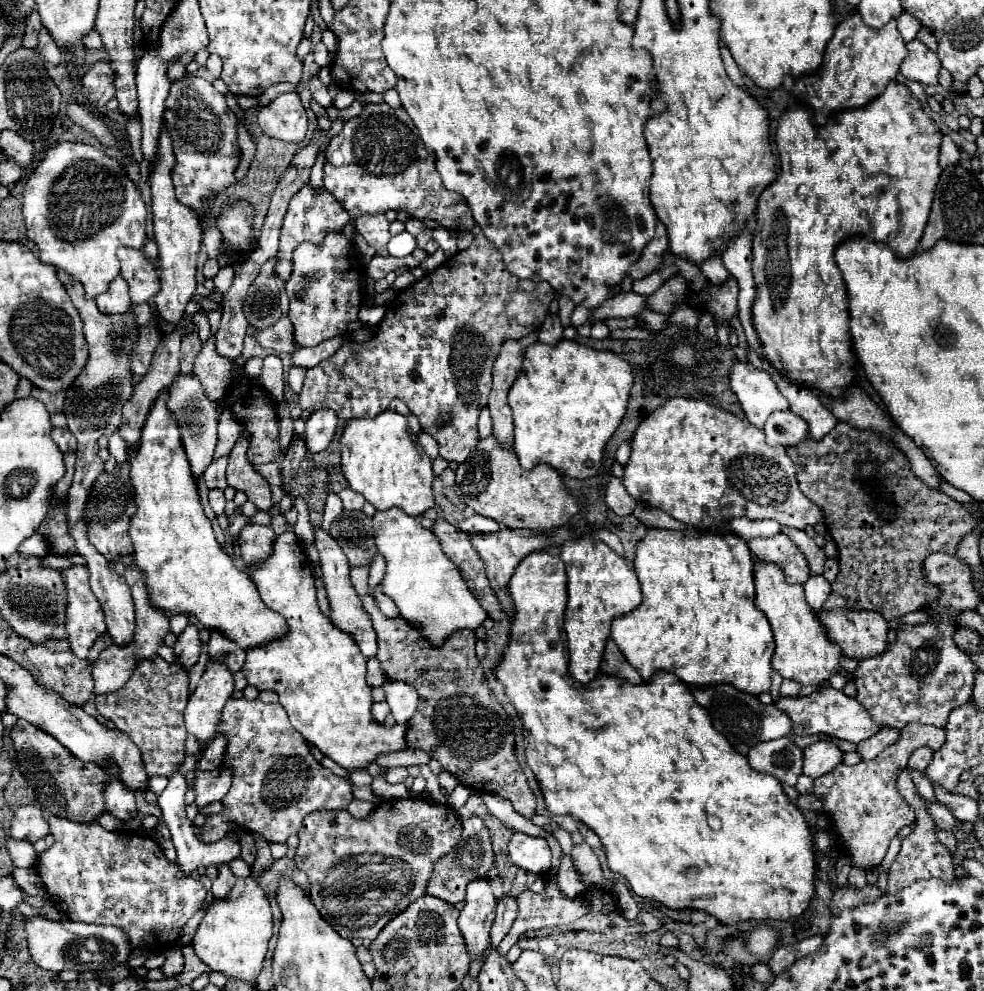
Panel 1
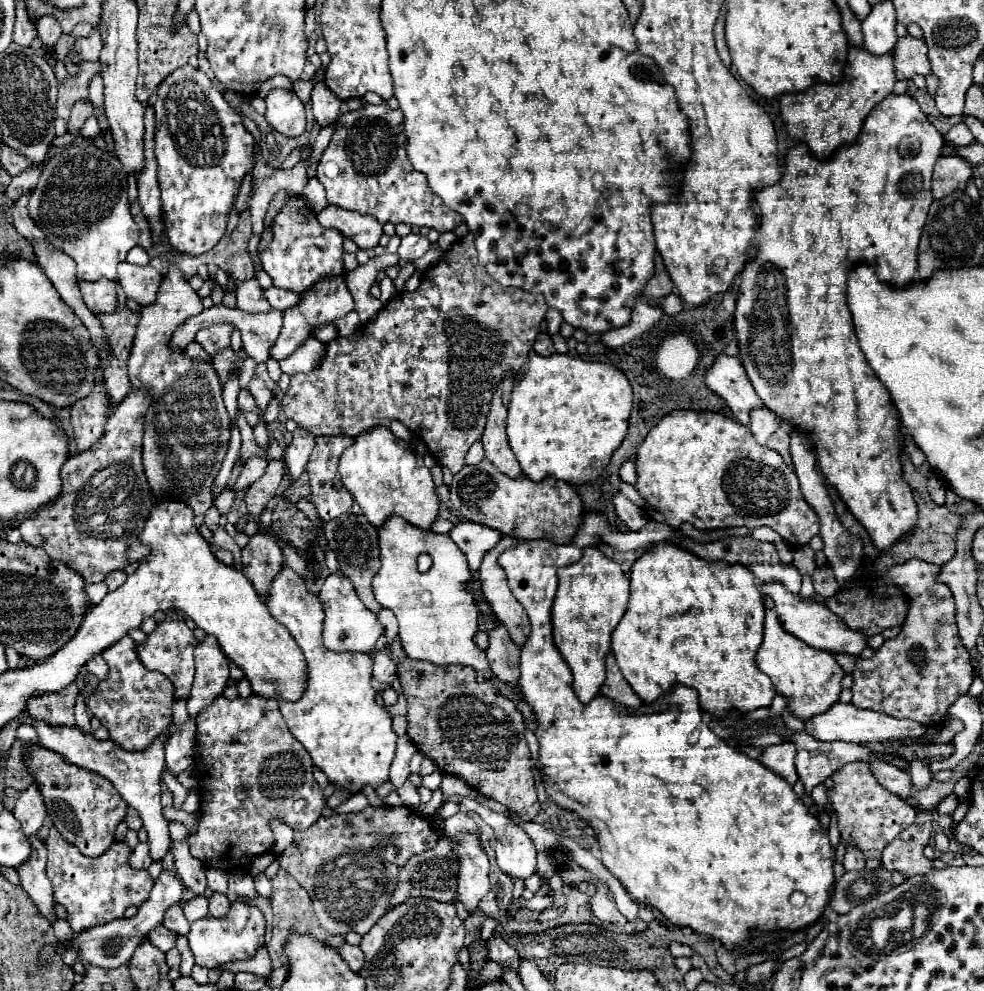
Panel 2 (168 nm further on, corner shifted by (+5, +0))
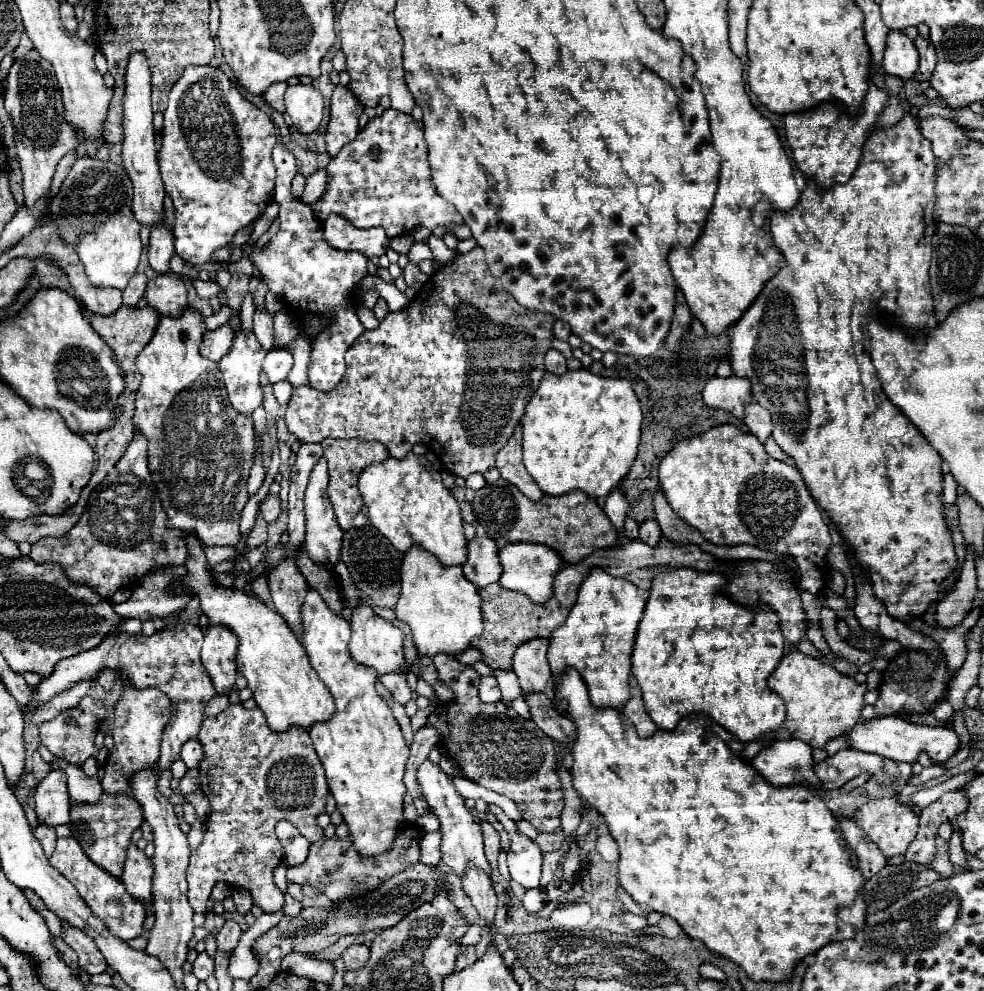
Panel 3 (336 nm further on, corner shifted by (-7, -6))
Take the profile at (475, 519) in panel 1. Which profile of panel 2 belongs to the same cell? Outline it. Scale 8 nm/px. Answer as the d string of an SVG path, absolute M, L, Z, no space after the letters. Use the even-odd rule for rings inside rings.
M461 521L461 523L457 523L457 525L451 529L449 535L451 535L451 539L455 541L455 545L465 553L467 563L469 563L469 569L471 569L473 573L479 571L485 553L491 551L491 549L497 545L497 541L501 539L501 533L495 533L493 529L475 525L475 523L471 523L471 521Z

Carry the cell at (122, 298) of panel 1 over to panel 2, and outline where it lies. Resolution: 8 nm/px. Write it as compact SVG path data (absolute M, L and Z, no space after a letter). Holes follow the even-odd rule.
M77 277L77 285L91 313L111 313L115 309L115 303L117 303L117 293L115 293L117 283L115 281L99 279L99 281L89 283Z

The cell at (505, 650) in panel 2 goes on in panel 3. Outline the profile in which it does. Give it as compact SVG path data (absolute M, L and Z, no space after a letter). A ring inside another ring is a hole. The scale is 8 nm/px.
M525 693L523 699L529 705L531 719L537 723L539 729L543 729L551 739L559 741L561 745L567 745L575 739L575 725L571 719L559 715L555 707L551 707L551 699L547 693Z

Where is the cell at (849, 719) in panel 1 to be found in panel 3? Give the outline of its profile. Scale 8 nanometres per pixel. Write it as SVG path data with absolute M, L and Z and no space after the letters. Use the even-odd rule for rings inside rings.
M877 717L871 721L859 721L853 729L845 733L847 743L851 749L857 751L871 751L877 755L883 755L887 759L895 761L917 761L919 751L927 751L931 759L937 763L947 761L957 749L959 749L959 737L951 727L931 727L931 725L917 725L911 721L905 721L903 717Z

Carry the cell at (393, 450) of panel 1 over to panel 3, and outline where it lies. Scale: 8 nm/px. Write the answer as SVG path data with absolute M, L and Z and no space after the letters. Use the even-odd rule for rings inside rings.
M407 453L403 459L387 457L381 463L365 467L359 475L359 493L367 505L371 525L375 525L397 551L405 553L417 543L441 559L443 565L465 563L467 539L463 535L459 505L425 457Z

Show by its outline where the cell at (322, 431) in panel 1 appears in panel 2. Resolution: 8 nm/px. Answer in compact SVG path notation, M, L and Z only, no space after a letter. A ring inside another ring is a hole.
M305 429L293 431L293 441L283 455L285 473L291 481L299 479L299 475L305 471L305 465L307 465L307 459L311 455L313 447L315 447L315 437L309 431L305 431Z

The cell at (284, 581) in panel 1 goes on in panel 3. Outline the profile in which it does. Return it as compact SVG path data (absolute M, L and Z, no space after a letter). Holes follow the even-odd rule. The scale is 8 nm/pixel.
M311 587L301 605L301 625L303 647L309 661L335 701L333 717L309 727L311 743L325 767L329 789L337 801L337 809L349 825L355 849L367 857L379 855L391 847L397 827L405 823L403 775L409 759L409 745L391 709L375 689L379 673L349 659L349 621L335 615Z

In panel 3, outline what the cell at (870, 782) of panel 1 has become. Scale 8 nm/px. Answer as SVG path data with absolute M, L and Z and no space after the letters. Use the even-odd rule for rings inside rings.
M889 795L885 799L871 799L865 805L861 805L855 813L853 813L853 821L865 831L865 835L883 851L885 857L893 857L893 855L903 855L909 847L909 843L915 839L917 835L917 827L919 827L919 817L915 815L915 811L907 805L903 805L895 795Z

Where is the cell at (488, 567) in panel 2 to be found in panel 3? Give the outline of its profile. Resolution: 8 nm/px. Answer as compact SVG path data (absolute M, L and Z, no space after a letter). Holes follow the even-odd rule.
M529 639L521 643L513 655L513 671L523 691L547 691L551 683L551 667L547 661L549 639Z

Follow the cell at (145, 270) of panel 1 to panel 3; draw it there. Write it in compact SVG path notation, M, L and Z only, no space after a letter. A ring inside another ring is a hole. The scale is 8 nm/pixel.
M165 273L147 281L145 299L159 315L179 315L187 307L187 289L181 277Z

